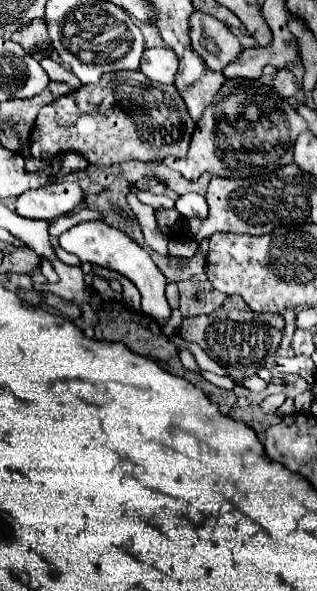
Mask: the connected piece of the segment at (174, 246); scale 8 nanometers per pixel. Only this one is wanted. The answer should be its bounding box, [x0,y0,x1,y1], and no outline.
[168,240,198,258]

